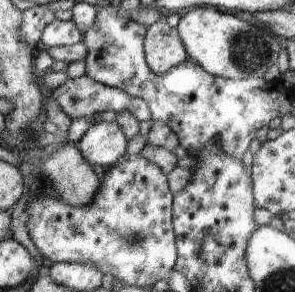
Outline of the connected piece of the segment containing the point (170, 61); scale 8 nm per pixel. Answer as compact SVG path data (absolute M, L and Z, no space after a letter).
M165 18L148 26L144 50L151 69L157 74L167 73L189 60L188 51L177 27L171 27Z

